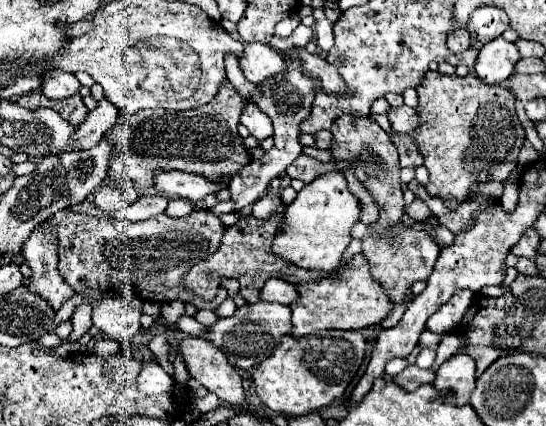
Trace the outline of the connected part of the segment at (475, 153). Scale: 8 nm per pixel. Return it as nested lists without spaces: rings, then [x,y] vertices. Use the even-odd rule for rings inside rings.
[[[428,72],[422,84],[418,86],[418,146],[420,154],[424,156],[424,166],[430,172],[430,182],[426,190],[430,194],[442,196],[450,210],[458,206],[458,202],[466,200],[470,194],[470,186],[478,180],[504,180],[516,166],[518,166],[518,150],[524,142],[524,128],[518,122],[514,110],[514,94],[506,86],[488,86],[486,82],[478,80],[474,74],[464,78],[460,76],[446,76],[440,72]]]

